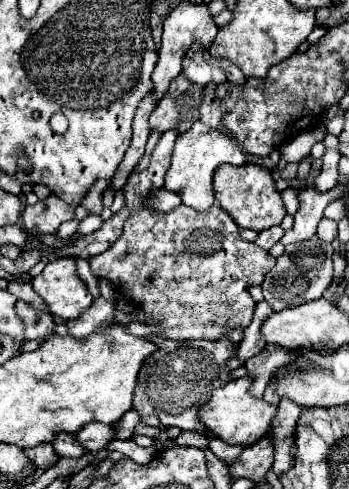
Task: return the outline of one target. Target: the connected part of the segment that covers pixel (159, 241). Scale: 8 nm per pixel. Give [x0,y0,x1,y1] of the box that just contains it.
[90,133,276,341]

